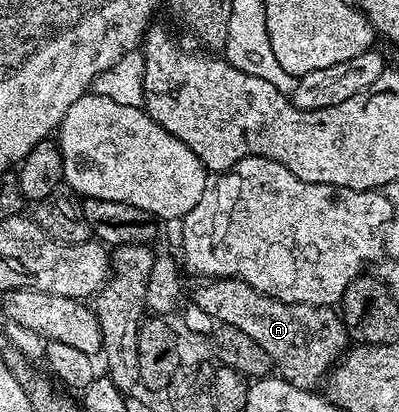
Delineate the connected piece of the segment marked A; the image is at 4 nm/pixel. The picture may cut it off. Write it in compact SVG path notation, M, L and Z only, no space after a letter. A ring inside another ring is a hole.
M208 278L204 280L193 295L192 302L214 322L229 324L233 328L239 328L247 334L251 340L258 342L267 355L271 357L276 374L285 379L289 384L295 385L304 391L316 390L317 383L336 366L337 360L348 350L349 338L345 323L340 317L340 312L333 307L313 306L306 303L283 302L282 299L273 298L270 295L257 291L247 282L241 279Z

